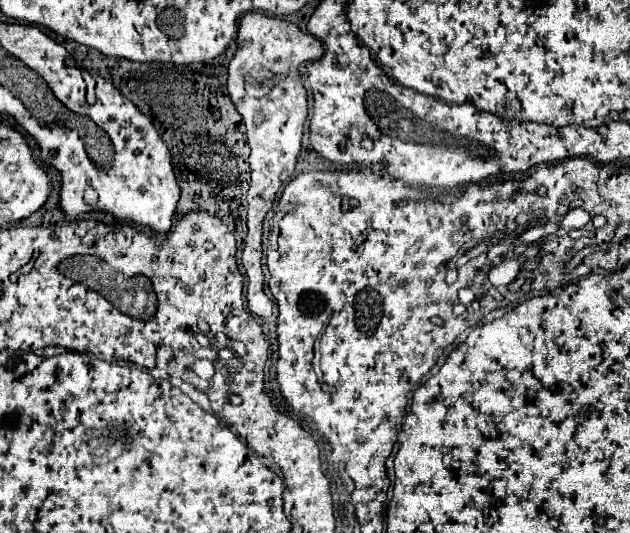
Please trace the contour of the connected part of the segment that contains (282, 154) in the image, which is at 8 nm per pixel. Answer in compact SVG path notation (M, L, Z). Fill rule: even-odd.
M248 12L238 30L238 52L228 68L228 96L240 112L248 146L250 146L250 190L248 190L248 236L242 252L242 266L246 270L246 306L254 316L272 316L272 302L264 294L262 274L262 220L272 208L280 186L290 180L298 154L304 120L308 116L308 96L300 80L300 66L304 62L318 60L324 52L322 44L304 34L296 24L282 18L264 16L260 12Z

